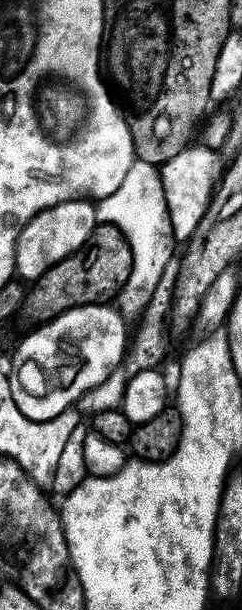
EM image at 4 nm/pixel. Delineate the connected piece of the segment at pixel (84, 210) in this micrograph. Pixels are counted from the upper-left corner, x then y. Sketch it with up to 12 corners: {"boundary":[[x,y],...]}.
{"boundary":[[83,198],[35,216],[19,234],[18,279],[47,273],[92,243]]}

